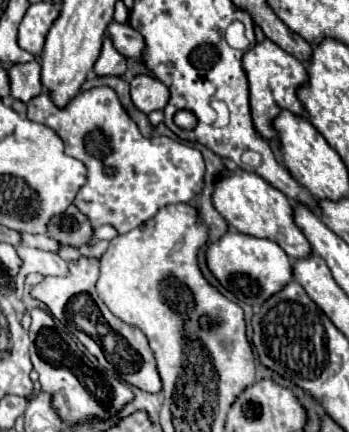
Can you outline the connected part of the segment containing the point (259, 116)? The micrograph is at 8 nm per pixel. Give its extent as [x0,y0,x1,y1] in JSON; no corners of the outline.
[242,40,308,150]

